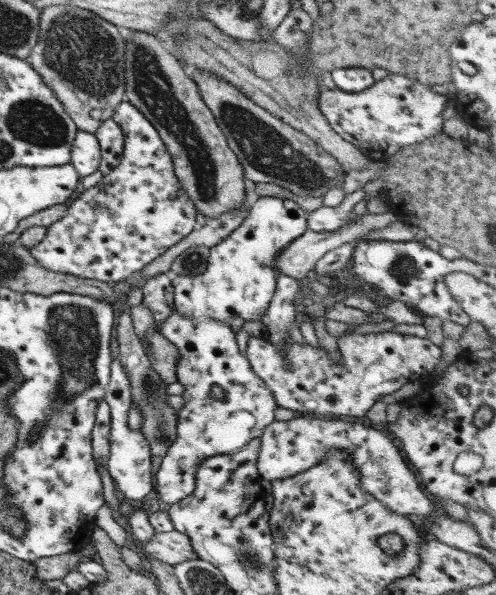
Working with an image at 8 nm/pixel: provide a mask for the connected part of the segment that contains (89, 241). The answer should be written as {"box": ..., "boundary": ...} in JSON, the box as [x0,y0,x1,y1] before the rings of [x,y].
{"box":[29,100,197,283],"boundary":[[[127,100],[120,102],[116,106],[114,113],[112,113],[110,118],[117,127],[120,127],[123,136],[123,154],[120,158],[119,164],[116,165],[109,174],[102,176],[94,186],[83,190],[73,201],[69,200],[66,203],[63,216],[46,227],[44,238],[36,245],[29,248],[29,253],[38,264],[44,267],[44,269],[58,273],[65,273],[70,276],[113,283],[140,271],[155,257],[162,255],[169,247],[176,245],[176,243],[178,243],[183,237],[186,237],[192,230],[196,229],[197,226],[194,223],[194,216],[196,214],[194,204],[188,195],[186,195],[184,189],[182,189],[178,178],[173,172],[173,163],[170,154],[166,151],[162,140],[154,128],[152,128],[149,121],[133,105],[130,105]]]}

